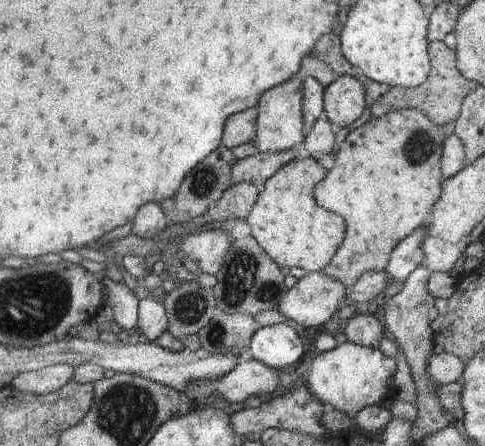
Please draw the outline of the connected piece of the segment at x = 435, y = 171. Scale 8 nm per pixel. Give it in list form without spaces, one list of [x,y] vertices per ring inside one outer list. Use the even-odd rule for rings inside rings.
[[[414,109],[390,111],[386,115],[370,118],[348,132],[333,157],[333,166],[311,190],[319,207],[337,214],[345,222],[342,242],[330,262],[319,270],[320,273],[348,290],[363,272],[385,268],[389,254],[397,242],[424,224],[430,209],[440,196],[442,176],[439,158],[444,137],[450,133],[452,126],[445,123],[434,125],[420,111]]]

